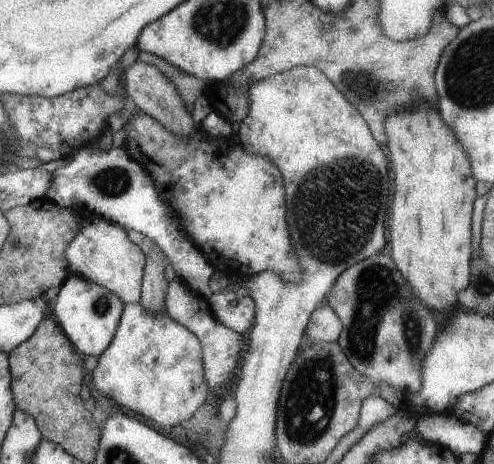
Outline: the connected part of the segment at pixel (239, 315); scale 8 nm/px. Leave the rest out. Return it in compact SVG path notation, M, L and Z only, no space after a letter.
M223 289L212 293L207 301L210 303L211 311L215 312L215 319L219 319L219 323L243 334L253 325L256 308L254 299L248 295L240 296L236 305L231 306L231 301L236 298L237 295L233 293L233 289Z

